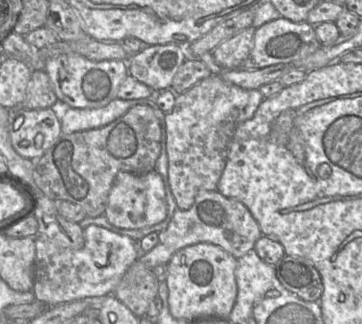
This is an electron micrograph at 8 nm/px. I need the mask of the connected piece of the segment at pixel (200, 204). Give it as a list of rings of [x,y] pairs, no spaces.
[[[218,190],[199,191],[193,205],[187,210],[176,208],[167,228],[158,232],[158,243],[138,260],[147,268],[167,264],[174,253],[197,243],[216,245],[237,260],[254,248],[262,236],[260,227],[249,209],[240,201],[225,197]]]

